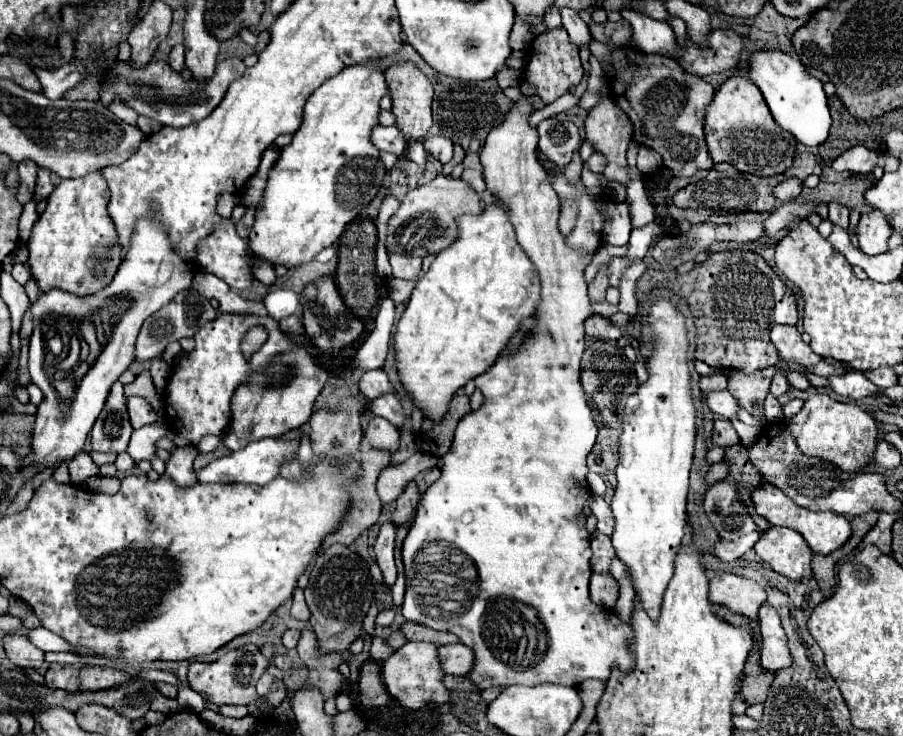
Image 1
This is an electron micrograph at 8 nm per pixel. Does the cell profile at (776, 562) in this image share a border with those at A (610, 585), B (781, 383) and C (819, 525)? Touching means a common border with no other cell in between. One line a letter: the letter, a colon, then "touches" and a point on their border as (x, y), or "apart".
A: apart
B: apart
C: touches (798, 532)

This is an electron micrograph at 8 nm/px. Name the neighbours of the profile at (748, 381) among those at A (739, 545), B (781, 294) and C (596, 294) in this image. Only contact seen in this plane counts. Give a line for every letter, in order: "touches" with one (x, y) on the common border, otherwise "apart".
A: apart
B: touches (757, 370)
C: apart

